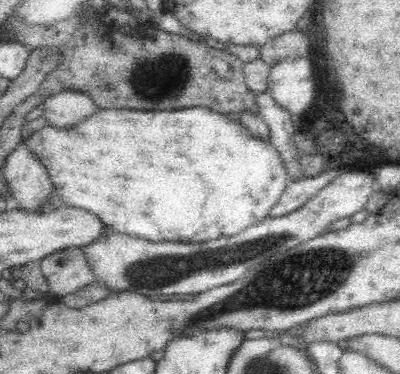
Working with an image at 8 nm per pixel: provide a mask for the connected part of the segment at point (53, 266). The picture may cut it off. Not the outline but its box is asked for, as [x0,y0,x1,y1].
[40,248,95,297]

